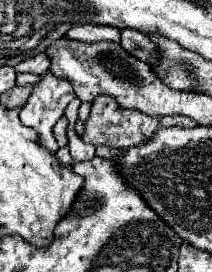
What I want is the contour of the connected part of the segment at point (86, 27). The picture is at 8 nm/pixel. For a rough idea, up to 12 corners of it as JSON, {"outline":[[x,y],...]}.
{"outline":[[75,24],[65,35],[85,43],[120,42],[121,31],[107,25]]}

